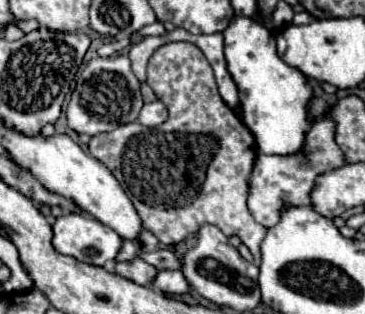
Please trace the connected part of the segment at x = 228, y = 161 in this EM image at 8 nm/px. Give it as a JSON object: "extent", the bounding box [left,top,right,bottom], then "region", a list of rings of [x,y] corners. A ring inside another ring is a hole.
{"extent":[88,41,266,265],"region":[[[174,41],[158,47],[148,63],[148,85],[156,97],[168,107],[168,121],[160,127],[122,125],[110,133],[94,135],[88,143],[90,155],[102,161],[120,181],[130,195],[144,229],[152,231],[162,245],[176,245],[188,235],[196,235],[202,225],[216,225],[226,237],[236,235],[250,249],[254,263],[260,265],[260,243],[266,237],[266,227],[254,221],[246,207],[246,195],[250,191],[250,171],[256,159],[256,139],[242,119],[226,107],[218,95],[214,71],[208,59],[186,41]]]}

